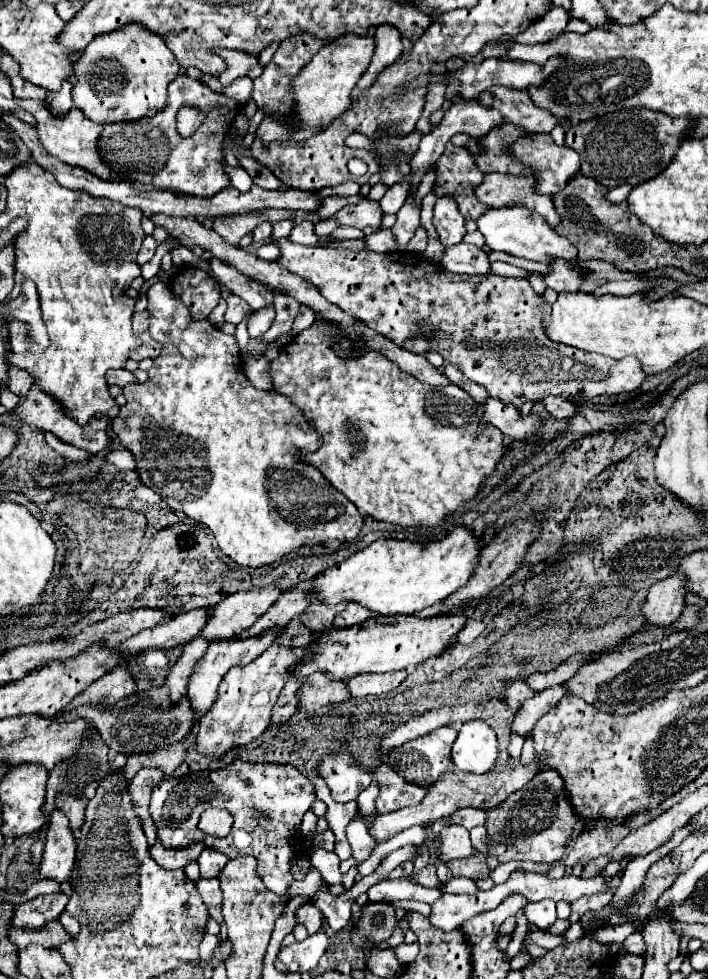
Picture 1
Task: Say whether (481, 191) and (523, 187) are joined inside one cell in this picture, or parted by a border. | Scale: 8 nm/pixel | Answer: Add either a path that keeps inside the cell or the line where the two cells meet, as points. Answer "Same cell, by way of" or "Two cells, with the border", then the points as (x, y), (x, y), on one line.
Same cell, by way of (504, 181)

